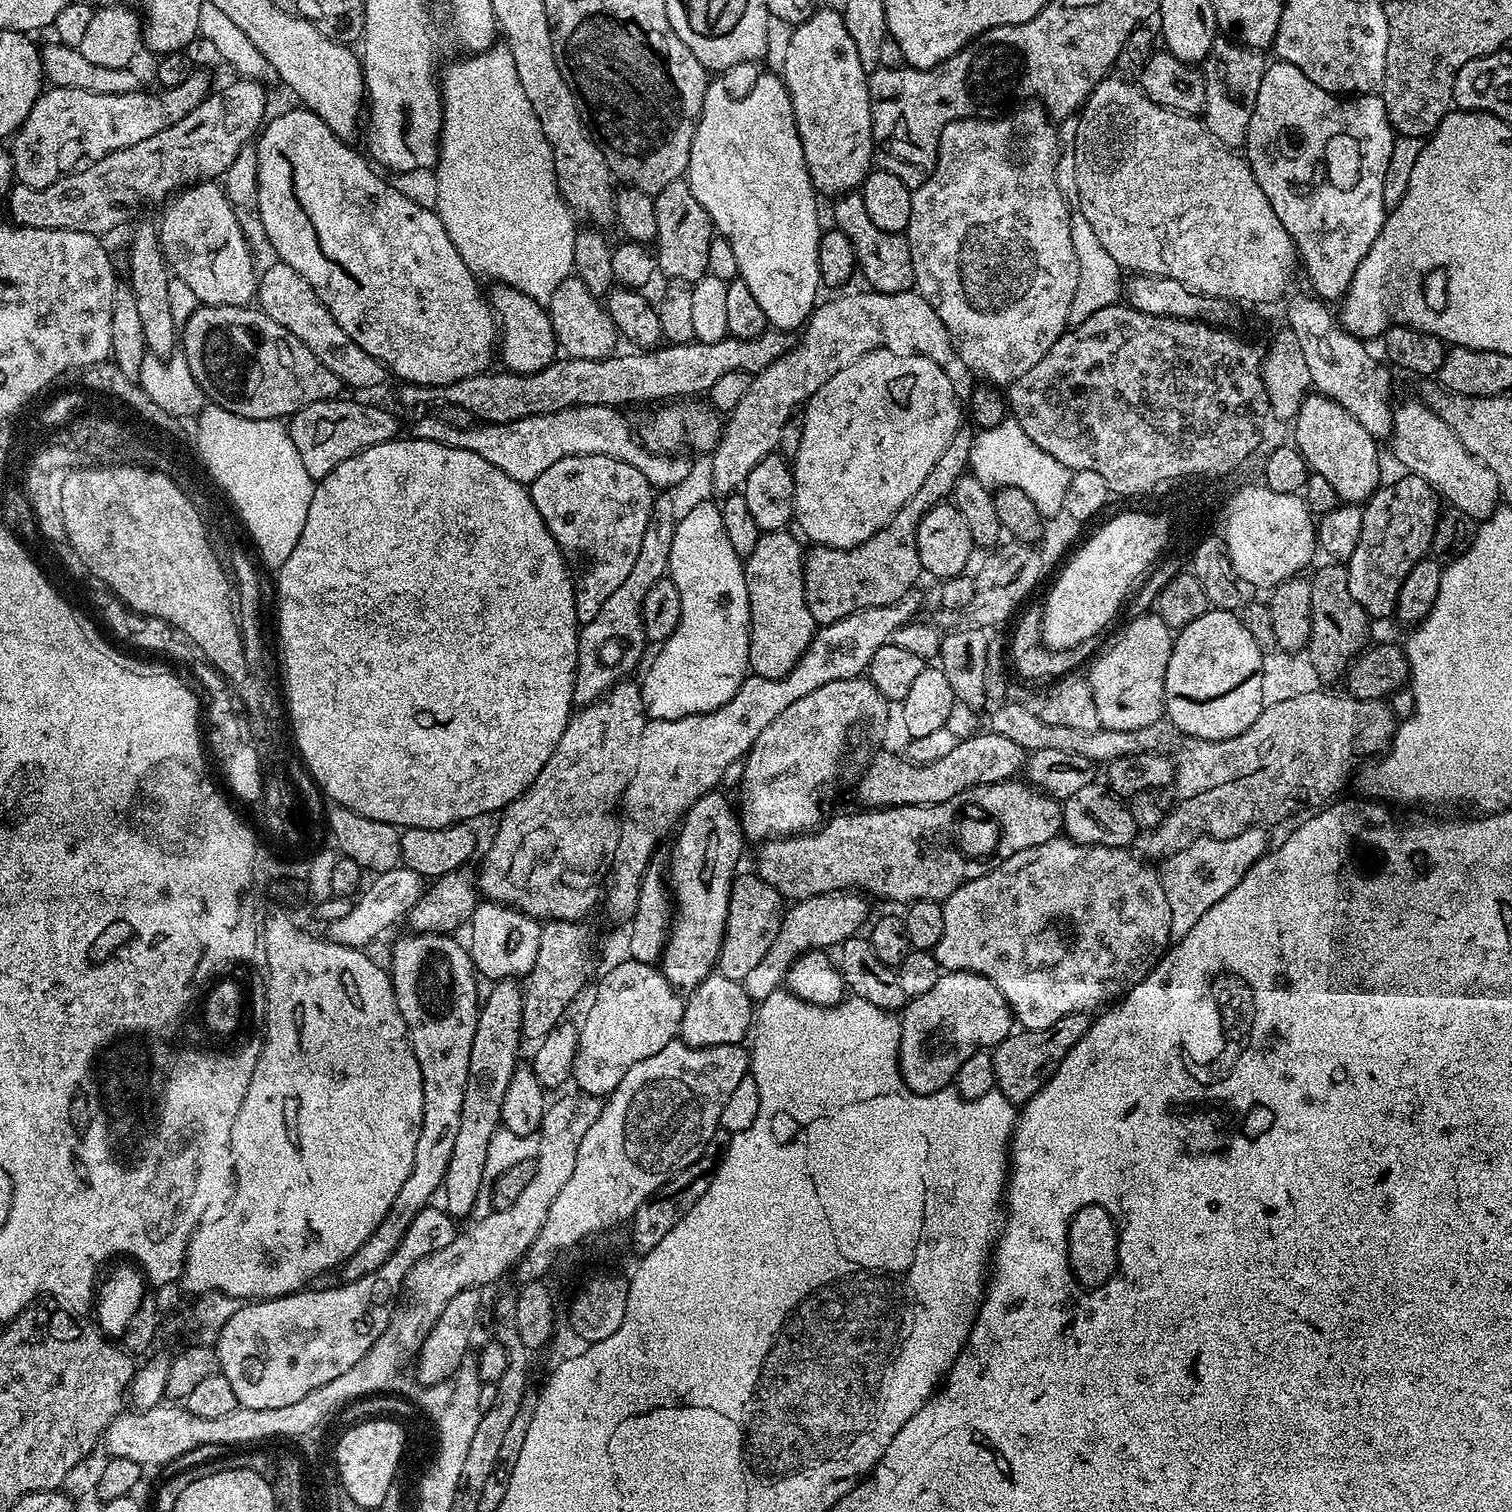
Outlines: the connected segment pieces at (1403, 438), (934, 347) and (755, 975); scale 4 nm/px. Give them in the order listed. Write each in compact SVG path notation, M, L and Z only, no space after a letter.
M1419 399L1408 400L1405 404L1395 405L1392 412L1390 437L1392 452L1398 463L1413 476L1421 476L1428 484L1435 486L1445 501L1453 504L1455 511L1467 516L1473 522L1483 522L1496 511L1501 503L1500 483L1490 470L1476 456L1472 456L1458 442L1454 430L1438 418L1438 414Z
M915 290L898 294L863 291L856 292L853 296L836 294L833 295L836 296L833 300L828 300L825 304L823 301L808 317L799 333L799 335L801 334L800 338L798 336L790 351L768 365L763 371L753 375L750 389L746 390L745 397L738 402L738 406L733 412L729 413L721 437L709 457L713 467L714 491L717 495L729 496L737 493L743 487L750 472L754 470L754 466L762 458L777 451L786 422L793 419L797 415L798 409L807 405L809 398L819 388L826 386L826 382L830 382L830 378L834 378L834 374L838 374L838 370L850 366L850 362L858 362L858 358L879 348L885 348L903 356L925 356L931 360L937 360L939 364L943 365L949 363L948 359L951 356L953 359L954 341L949 336L946 326L942 326L942 318L938 318L938 314L932 309L925 296L921 296Z
M856 890L818 894L805 900L795 901L784 913L778 938L774 938L774 943L770 946L770 950L766 950L762 962L758 962L758 966L754 966L754 970L750 970L750 974L746 974L742 982L750 1000L759 1002L777 992L785 983L785 976L792 963L804 952L812 949L832 950L851 936L857 935L861 931L860 926L864 919L868 916L867 902L869 903Z

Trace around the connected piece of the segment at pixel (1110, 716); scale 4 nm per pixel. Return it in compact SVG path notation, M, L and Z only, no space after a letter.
M1155 614L1149 616L1136 616L1096 657L1092 660L1092 665L1086 669L1086 675L1090 684L1090 690L1094 696L1094 706L1098 706L1098 718L1100 719L1099 727L1110 731L1132 731L1138 730L1140 727L1149 726L1152 722L1158 722L1165 715L1164 711L1164 675L1166 674L1166 662L1172 653L1172 641L1174 639L1173 629L1166 626L1166 622L1162 622L1162 618Z

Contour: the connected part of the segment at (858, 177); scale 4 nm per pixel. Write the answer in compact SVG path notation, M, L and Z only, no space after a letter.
M817 7L811 16L791 29L792 37L784 48L782 79L788 87L792 113L796 119L802 154L806 158L812 186L821 197L839 198L845 192L855 192L874 168L872 142L872 96L868 93L869 73L858 62L858 50L846 30L843 15L832 8Z

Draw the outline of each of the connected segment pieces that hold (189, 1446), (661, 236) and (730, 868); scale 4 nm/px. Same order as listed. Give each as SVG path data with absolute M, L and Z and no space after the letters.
M159 1404L152 1408L128 1411L121 1409L101 1433L100 1448L110 1458L129 1458L141 1466L160 1466L196 1448L207 1445L208 1427L187 1408L170 1404Z
M687 179L670 182L654 198L656 201L656 221L658 230L654 241L655 263L659 271L672 276L676 282L695 282L708 272L710 244L714 239L714 225L708 211L694 198Z
M713 790L695 800L684 813L675 836L672 861L668 860L666 864L674 915L664 941L662 971L673 988L691 990L717 967L730 910L732 882L738 872L736 863L746 845L746 837L740 829L740 818L733 801L731 804L720 790Z

